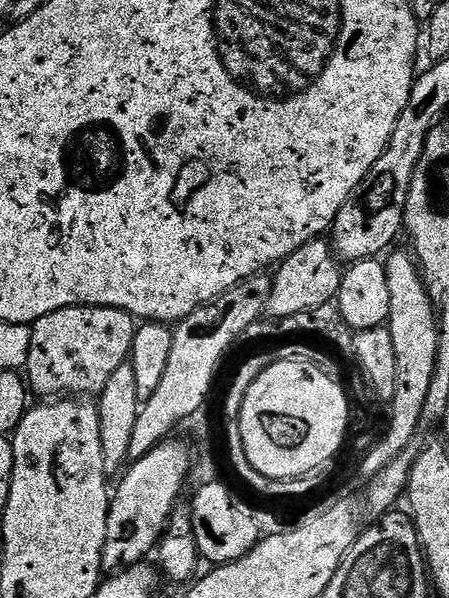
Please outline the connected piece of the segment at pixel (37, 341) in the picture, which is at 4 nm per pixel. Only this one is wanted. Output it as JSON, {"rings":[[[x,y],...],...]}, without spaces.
{"rings":[[[66,307],[30,324],[31,344],[25,378],[30,390],[44,400],[56,397],[95,397],[109,385],[109,377],[131,358],[137,320],[112,307]]]}

